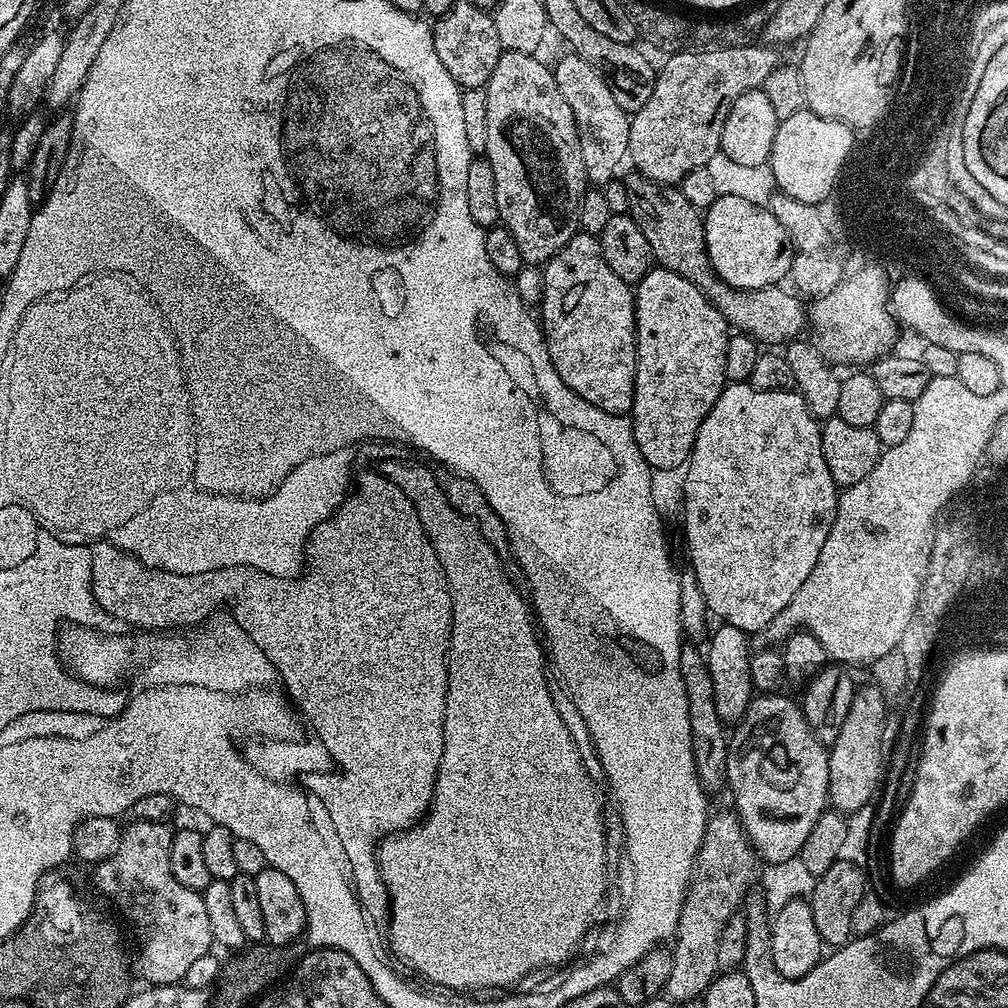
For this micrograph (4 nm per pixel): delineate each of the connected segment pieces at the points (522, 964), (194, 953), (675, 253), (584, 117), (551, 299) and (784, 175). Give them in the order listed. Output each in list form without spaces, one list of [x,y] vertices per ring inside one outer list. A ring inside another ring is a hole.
[[[395,480],[394,486],[398,486],[402,494],[411,499],[423,530],[434,546],[434,554],[438,554],[438,562],[450,590],[452,637],[448,643],[448,683],[444,689],[444,745],[441,747],[442,758],[438,766],[432,804],[422,822],[417,822],[413,828],[390,833],[380,841],[376,850],[382,882],[388,891],[386,939],[392,943],[393,954],[402,963],[409,964],[418,975],[425,976],[428,984],[441,984],[446,990],[457,988],[460,991],[457,993],[460,994],[467,993],[464,992],[467,988],[508,990],[511,989],[508,988],[511,984],[518,983],[523,976],[528,976],[539,968],[555,969],[557,966],[567,965],[573,959],[576,950],[571,945],[592,918],[600,900],[600,892],[603,891],[603,841],[600,837],[599,809],[591,784],[588,784],[581,768],[584,762],[576,759],[578,749],[574,747],[574,741],[568,739],[570,730],[566,730],[566,722],[562,722],[558,709],[554,706],[554,698],[550,698],[549,673],[544,672],[546,652],[542,647],[529,601],[520,597],[519,590],[504,573],[504,564],[500,561],[501,553],[492,548],[490,542],[478,532],[476,525],[450,506],[436,480]]]
[[[138,819],[131,823],[123,825],[114,854],[95,865],[92,880],[110,903],[124,911],[125,918],[136,931],[140,949],[136,960],[134,956],[135,975],[137,972],[148,986],[178,984],[198,958],[213,951],[206,902],[201,893],[182,886],[170,870],[173,825]]]
[[[630,172],[622,181],[629,198],[629,215],[645,235],[655,263],[681,274],[682,278],[698,286],[733,329],[751,336],[764,346],[783,345],[797,339],[803,328],[805,331],[806,308],[800,305],[802,300],[799,295],[791,296],[784,286],[732,288],[721,279],[706,253],[703,215],[687,201],[679,187],[654,183],[637,172]]]
[[[567,54],[554,64],[558,90],[562,90],[562,98],[570,105],[574,114],[574,122],[580,139],[582,162],[587,183],[592,186],[604,186],[613,179],[620,168],[620,163],[625,163],[628,156],[628,143],[630,142],[630,126],[632,121],[629,113],[618,106],[614,94],[610,94],[610,86],[581,56]]]
[[[577,231],[558,254],[549,258],[542,271],[544,293],[538,304],[541,309],[538,316],[542,321],[550,362],[554,362],[558,378],[562,378],[574,394],[586,398],[590,406],[598,406],[598,410],[606,410],[610,414],[628,416],[636,389],[636,298],[633,289],[625,280],[618,278],[610,266],[606,266],[599,239],[589,232]]]
[[[807,110],[790,114],[790,118],[781,120],[772,147],[770,163],[777,189],[785,196],[798,198],[798,202],[821,200],[828,194],[828,184],[832,184],[836,168],[840,168],[844,152],[848,152],[848,131],[840,124],[832,124],[830,118],[818,118]]]

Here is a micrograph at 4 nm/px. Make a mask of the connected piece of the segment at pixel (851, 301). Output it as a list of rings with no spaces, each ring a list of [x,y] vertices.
[[[872,269],[863,275],[854,273],[840,281],[824,296],[817,296],[810,304],[810,332],[814,337],[816,349],[824,359],[833,365],[871,366],[875,360],[893,351],[898,324],[890,320],[890,314],[880,307],[883,295],[883,276],[881,271]]]

